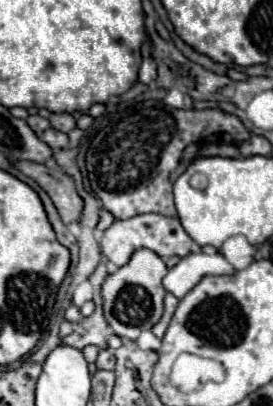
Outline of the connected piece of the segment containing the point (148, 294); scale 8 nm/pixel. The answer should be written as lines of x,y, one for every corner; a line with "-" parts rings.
140,249
132,255
132,259
120,267
114,275
108,275
108,279
102,285
102,297
104,297
104,317
108,319
110,327
118,337
124,339
138,339
142,331
152,329
162,313
164,313
164,285
162,277
166,275
164,261
148,249

